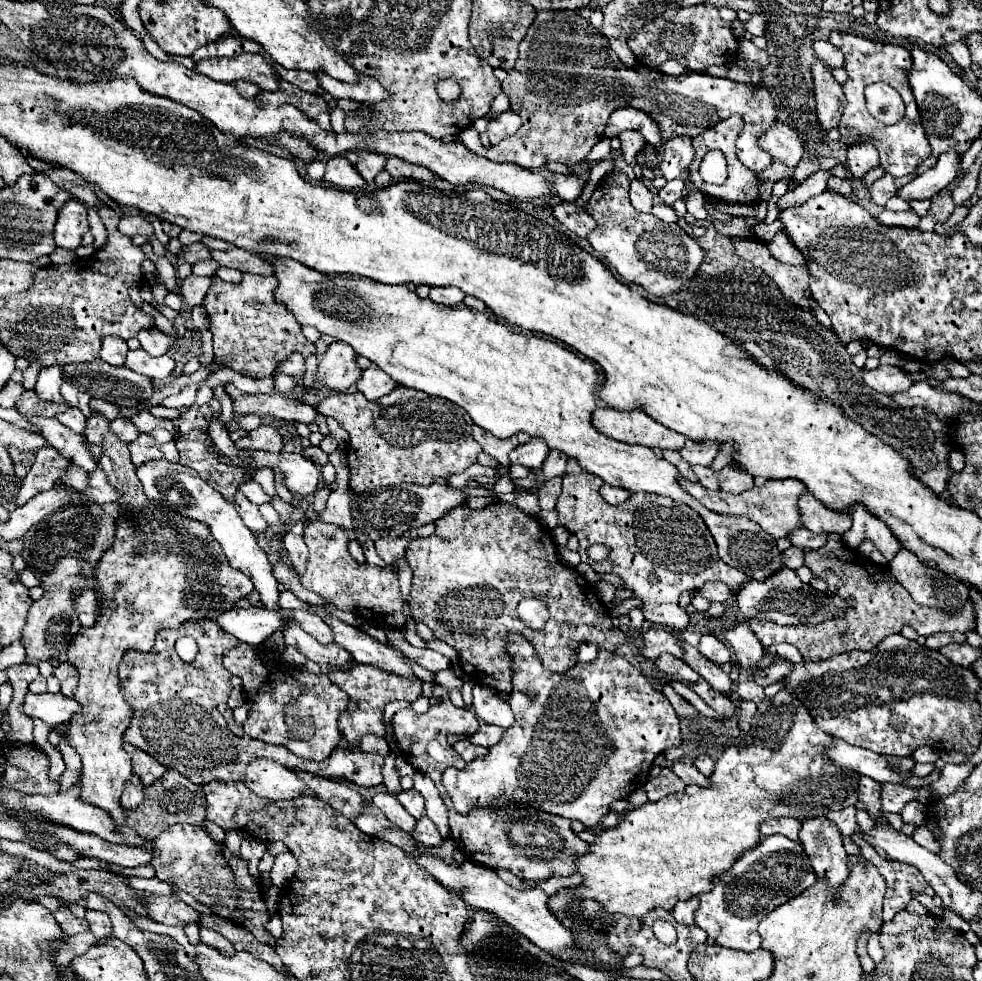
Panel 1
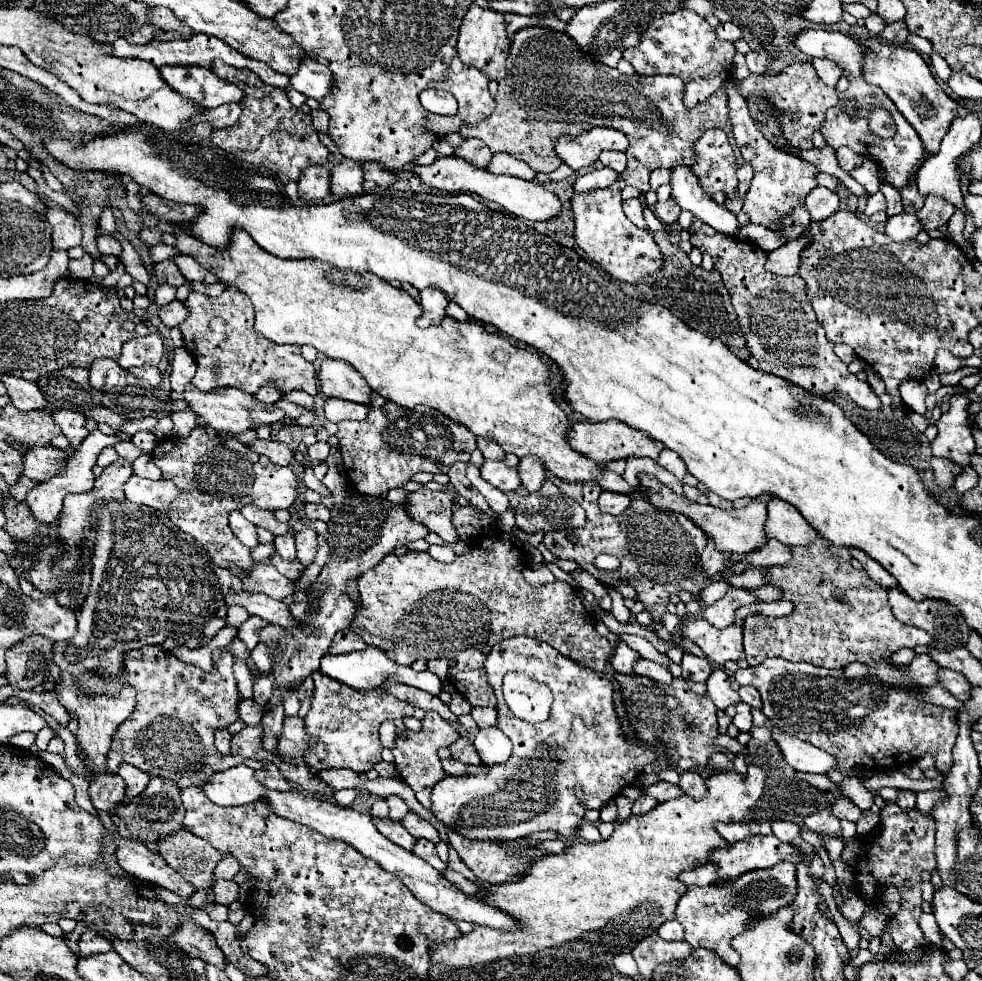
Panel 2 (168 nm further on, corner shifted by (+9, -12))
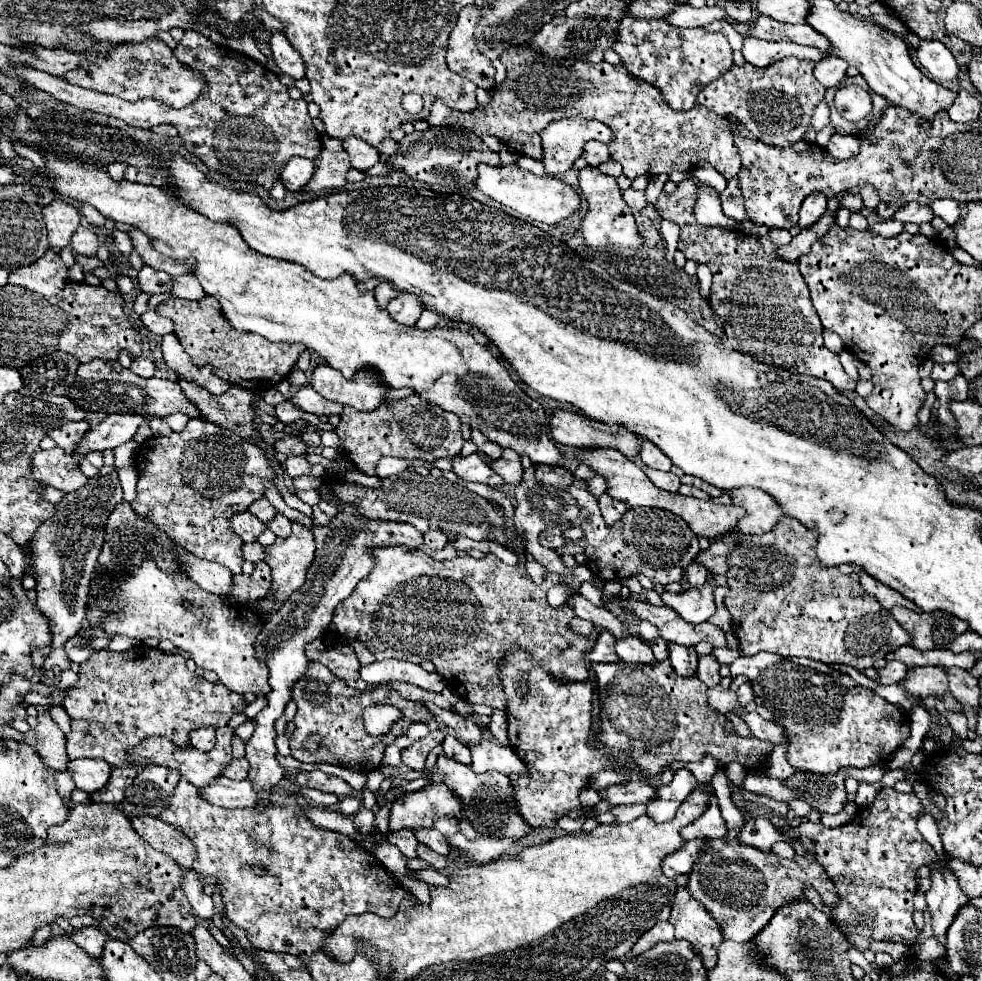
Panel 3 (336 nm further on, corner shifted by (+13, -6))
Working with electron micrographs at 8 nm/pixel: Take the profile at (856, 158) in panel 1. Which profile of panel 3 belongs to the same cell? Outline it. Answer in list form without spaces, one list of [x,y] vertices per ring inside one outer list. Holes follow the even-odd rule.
[[[835,133],[835,135],[829,139],[827,151],[829,151],[833,157],[837,157],[837,159],[851,159],[853,155],[859,153],[859,145],[861,145],[861,137]]]

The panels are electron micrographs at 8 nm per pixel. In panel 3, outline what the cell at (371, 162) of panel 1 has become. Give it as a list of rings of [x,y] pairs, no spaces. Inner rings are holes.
[[[327,135],[323,137],[323,145],[333,145],[333,147],[325,147],[321,151],[315,175],[303,187],[303,191],[315,193],[323,189],[341,189],[347,183],[345,173],[351,169],[351,165],[347,163],[347,153],[343,151],[343,147],[339,147],[339,139]]]

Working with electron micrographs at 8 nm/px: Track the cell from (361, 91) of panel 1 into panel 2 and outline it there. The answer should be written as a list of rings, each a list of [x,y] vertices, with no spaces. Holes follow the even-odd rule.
[[[307,57],[307,61],[303,61],[303,65],[299,67],[299,73],[295,73],[295,77],[291,77],[291,85],[299,93],[321,101],[323,97],[327,97],[327,93],[333,91],[335,77],[325,65]]]

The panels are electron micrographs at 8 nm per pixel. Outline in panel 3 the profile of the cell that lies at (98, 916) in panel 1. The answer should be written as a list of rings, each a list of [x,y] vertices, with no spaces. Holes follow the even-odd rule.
[[[85,927],[81,931],[75,931],[71,937],[81,949],[85,949],[91,957],[99,959],[103,953],[103,947],[107,943],[107,935],[101,933],[97,927]]]

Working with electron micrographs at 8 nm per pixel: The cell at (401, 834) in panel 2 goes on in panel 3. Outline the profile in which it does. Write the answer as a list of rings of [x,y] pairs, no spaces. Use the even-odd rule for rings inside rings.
[[[399,831],[395,835],[387,835],[387,841],[397,845],[405,857],[409,857],[409,859],[417,857],[417,839],[415,839],[413,831]]]

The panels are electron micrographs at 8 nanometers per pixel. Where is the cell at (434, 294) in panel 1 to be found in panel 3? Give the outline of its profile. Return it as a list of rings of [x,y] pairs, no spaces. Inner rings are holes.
[[[399,293],[387,305],[387,313],[391,315],[391,319],[395,319],[401,325],[415,325],[421,311],[423,311],[423,305],[419,305],[419,301],[407,293]]]

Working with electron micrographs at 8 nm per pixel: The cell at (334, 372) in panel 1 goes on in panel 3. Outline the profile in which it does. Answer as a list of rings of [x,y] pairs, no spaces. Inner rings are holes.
[[[327,365],[315,367],[311,387],[325,399],[349,405],[357,411],[375,411],[387,397],[387,385],[371,371],[361,371],[355,379],[345,379],[339,371]]]

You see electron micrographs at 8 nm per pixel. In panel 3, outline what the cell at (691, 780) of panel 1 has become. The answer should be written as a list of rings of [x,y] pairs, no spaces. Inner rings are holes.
[[[625,781],[619,785],[611,785],[607,789],[601,789],[599,795],[611,805],[649,803],[651,795],[655,795],[655,787],[651,787],[647,781]]]

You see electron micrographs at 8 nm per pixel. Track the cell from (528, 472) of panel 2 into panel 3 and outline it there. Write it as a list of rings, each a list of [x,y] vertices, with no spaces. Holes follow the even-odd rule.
[[[503,449],[503,455],[501,459],[497,461],[489,461],[489,467],[503,477],[505,483],[511,483],[511,485],[519,485],[521,483],[521,477],[523,477],[523,467],[519,463],[519,455],[511,449]]]

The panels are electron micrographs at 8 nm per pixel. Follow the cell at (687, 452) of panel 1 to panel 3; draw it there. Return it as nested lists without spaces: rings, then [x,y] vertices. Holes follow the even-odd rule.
[[[651,441],[641,443],[639,455],[641,455],[641,461],[647,467],[653,467],[653,469],[659,469],[659,471],[669,471],[671,469],[671,459],[667,459],[667,455],[663,451],[659,451],[659,447],[653,445]]]

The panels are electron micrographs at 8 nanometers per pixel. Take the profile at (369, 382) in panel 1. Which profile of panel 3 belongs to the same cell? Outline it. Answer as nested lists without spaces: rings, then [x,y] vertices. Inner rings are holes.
[[[305,385],[305,387],[301,387],[299,391],[295,391],[291,397],[289,397],[289,401],[297,407],[297,409],[301,409],[301,411],[305,411],[305,413],[313,413],[313,415],[333,415],[333,413],[341,413],[343,411],[343,405],[341,403],[331,403],[331,401],[327,401],[327,399],[323,399],[311,385]]]

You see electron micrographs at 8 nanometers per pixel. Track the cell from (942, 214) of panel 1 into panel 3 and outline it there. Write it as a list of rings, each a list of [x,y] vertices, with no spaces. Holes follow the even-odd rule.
[[[937,199],[935,203],[931,203],[931,209],[949,225],[953,225],[960,214],[959,203],[953,199]]]

